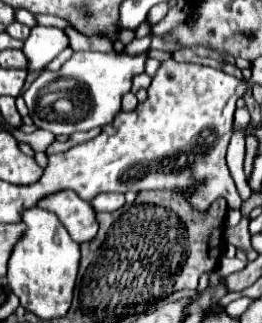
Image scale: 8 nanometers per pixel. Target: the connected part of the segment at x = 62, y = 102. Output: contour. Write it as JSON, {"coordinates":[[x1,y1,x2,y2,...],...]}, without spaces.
{"coordinates":[[76,52,72,54,72,58,58,70,58,72,48,72,42,70,40,76,30,84,30,88,24,92,24,102,28,106,30,118,34,120,34,124,42,130,50,130,52,134,72,134,78,130,90,130,96,126,106,126,114,120,116,112,120,110,120,100,122,94,130,92,132,88,132,78,136,74,144,72,148,60,148,52,142,54,126,54,126,52]]}

